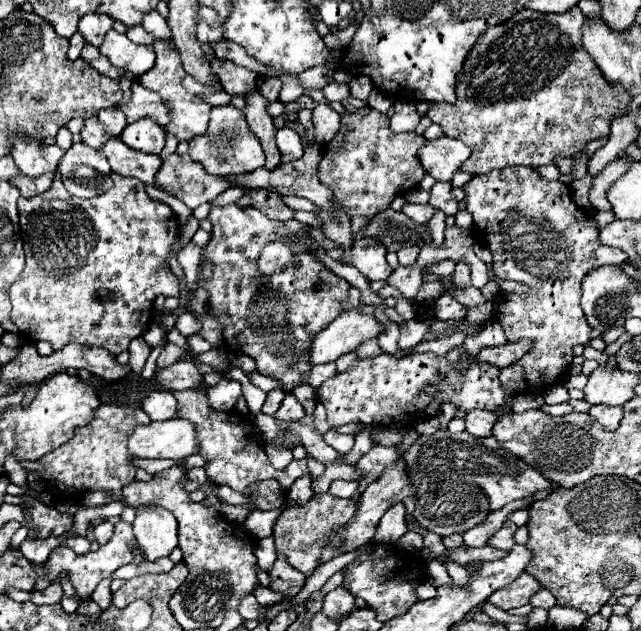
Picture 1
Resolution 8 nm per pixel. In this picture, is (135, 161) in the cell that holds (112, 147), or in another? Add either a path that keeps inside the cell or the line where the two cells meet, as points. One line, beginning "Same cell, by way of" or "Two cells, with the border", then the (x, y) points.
Same cell, by way of (134, 159)

